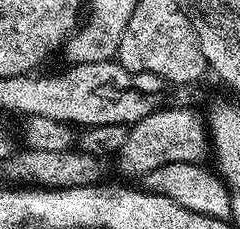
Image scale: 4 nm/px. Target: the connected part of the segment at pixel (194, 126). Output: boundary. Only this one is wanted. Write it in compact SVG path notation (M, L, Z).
M158 107L157 111L147 114L138 124L132 125L126 134L121 151L115 156L117 168L125 176L140 178L167 162L198 163L207 152L207 128L189 108Z

